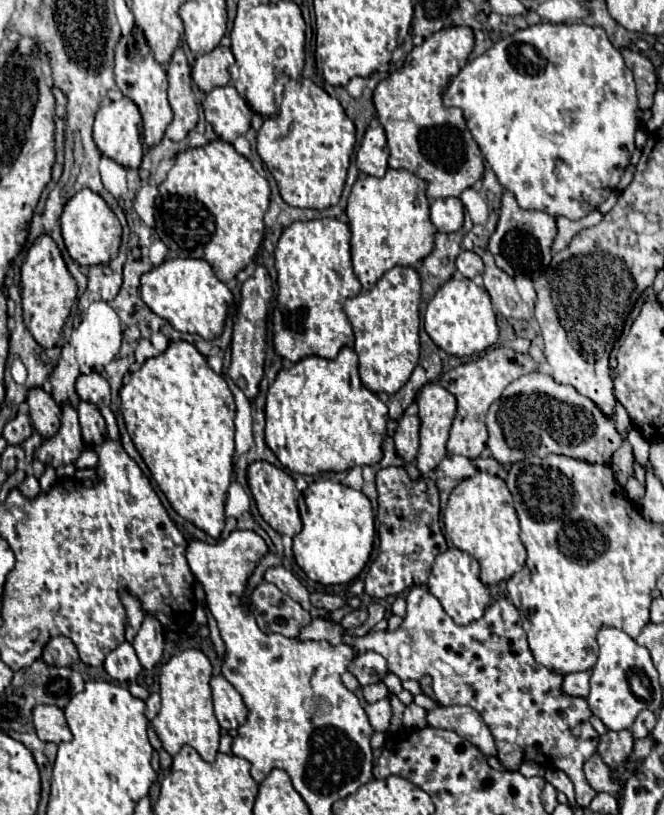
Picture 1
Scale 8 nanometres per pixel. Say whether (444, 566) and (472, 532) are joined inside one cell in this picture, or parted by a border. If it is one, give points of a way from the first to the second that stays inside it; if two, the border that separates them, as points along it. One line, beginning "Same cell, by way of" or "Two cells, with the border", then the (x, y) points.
Two cells, with the border (450, 546), (456, 547), (458, 550), (462, 550), (462, 552), (467, 552), (478, 560), (480, 580), (489, 586)

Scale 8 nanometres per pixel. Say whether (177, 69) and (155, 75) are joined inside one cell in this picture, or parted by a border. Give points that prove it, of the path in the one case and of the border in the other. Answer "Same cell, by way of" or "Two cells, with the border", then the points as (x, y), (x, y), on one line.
Two cells, with the border (165, 65), (169, 82), (168, 100), (173, 112), (173, 120), (172, 122), (170, 122), (170, 125), (166, 128), (165, 136)

